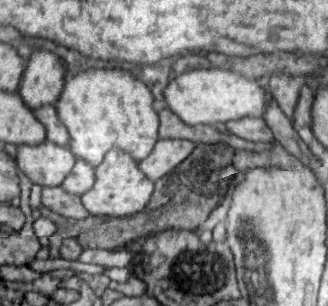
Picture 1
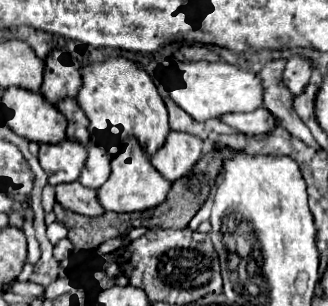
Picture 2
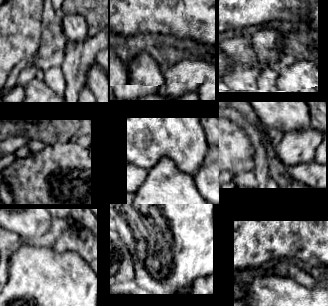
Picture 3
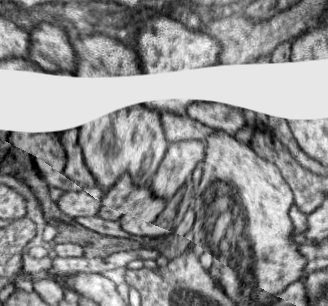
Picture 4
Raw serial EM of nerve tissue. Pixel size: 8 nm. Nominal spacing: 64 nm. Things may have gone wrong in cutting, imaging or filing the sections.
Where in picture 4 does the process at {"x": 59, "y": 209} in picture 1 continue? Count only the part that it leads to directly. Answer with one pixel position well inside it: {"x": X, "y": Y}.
{"x": 109, "y": 228}

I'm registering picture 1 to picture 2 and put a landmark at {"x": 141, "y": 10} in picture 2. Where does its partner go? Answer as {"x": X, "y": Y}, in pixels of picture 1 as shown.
{"x": 136, "y": 15}

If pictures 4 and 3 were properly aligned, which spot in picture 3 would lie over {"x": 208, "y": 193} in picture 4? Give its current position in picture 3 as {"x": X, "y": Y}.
{"x": 5, "y": 303}

